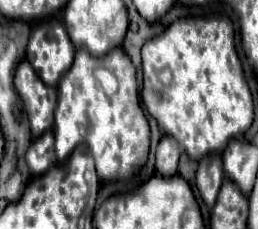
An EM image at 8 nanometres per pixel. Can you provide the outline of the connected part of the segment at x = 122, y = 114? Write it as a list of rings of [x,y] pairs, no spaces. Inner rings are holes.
[[[122,47],[112,49],[112,53],[106,53],[104,57],[92,57],[86,49],[78,49],[72,69],[60,79],[58,105],[54,115],[56,115],[54,125],[56,157],[60,161],[64,161],[76,145],[84,143],[90,147],[90,153],[96,161],[98,177],[104,181],[114,181],[118,177],[130,177],[148,159],[150,127],[138,99],[136,69]],[[100,67],[114,73],[118,81],[116,93],[112,95],[104,93],[96,77],[96,71]]]

